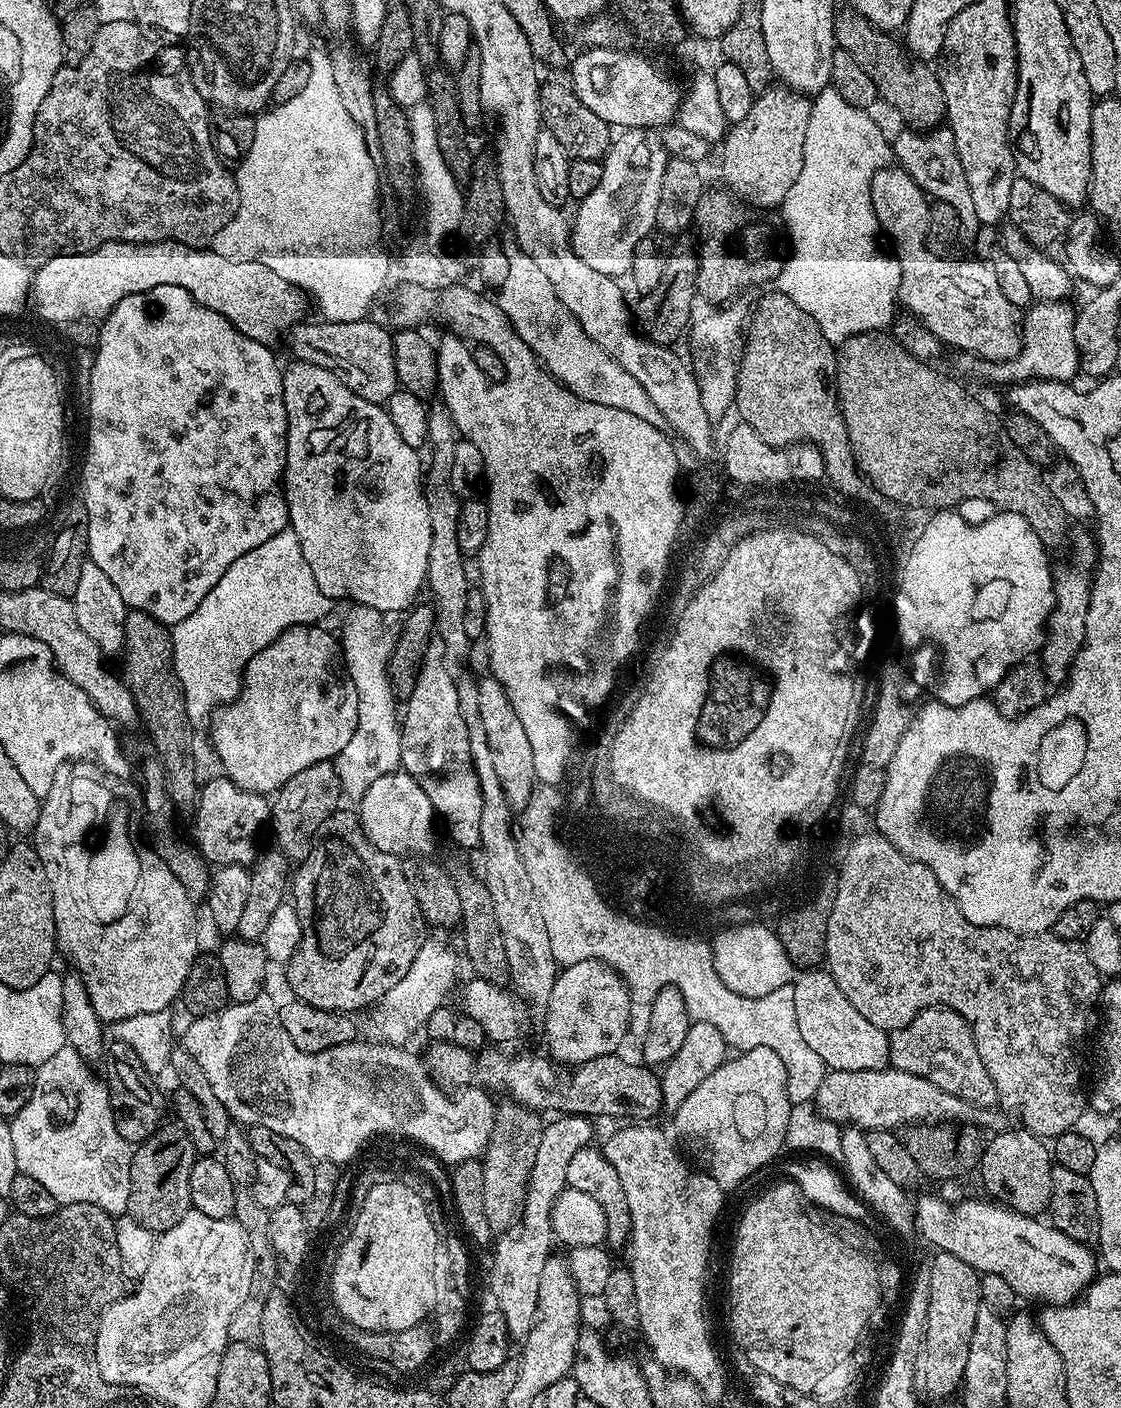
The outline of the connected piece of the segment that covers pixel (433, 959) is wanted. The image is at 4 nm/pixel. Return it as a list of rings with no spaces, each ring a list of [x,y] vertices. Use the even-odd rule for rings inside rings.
[[[427,935],[406,976],[377,1001],[375,1009],[372,1010],[372,1020],[381,1041],[397,1046],[405,1045],[408,1042],[406,1040],[419,1027],[421,1029],[427,1025],[430,1014],[443,1007],[444,998],[456,978],[458,958],[442,936],[445,935]]]

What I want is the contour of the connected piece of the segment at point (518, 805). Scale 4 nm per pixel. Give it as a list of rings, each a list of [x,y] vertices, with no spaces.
[[[481,675],[476,685],[482,726],[486,730],[486,742],[490,745],[490,755],[494,761],[494,770],[498,774],[498,782],[502,782],[502,794],[506,794],[506,802],[510,807],[514,810],[522,809],[528,805],[532,792],[538,787],[534,770],[534,750],[530,750],[530,738],[526,738],[522,721],[519,720],[518,714],[514,714],[514,706],[510,706],[510,698],[495,676]]]

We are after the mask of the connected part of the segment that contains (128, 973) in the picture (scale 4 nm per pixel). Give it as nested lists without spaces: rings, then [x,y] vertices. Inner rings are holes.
[[[57,775],[52,789],[43,797],[34,833],[36,853],[50,869],[55,888],[52,901],[56,947],[76,967],[73,968],[75,975],[82,978],[86,994],[90,996],[90,1006],[94,1006],[94,1014],[98,1014],[102,1022],[165,1011],[169,1007],[167,1004],[183,993],[186,974],[190,974],[190,966],[198,955],[194,902],[186,890],[182,890],[182,882],[178,882],[163,864],[145,863],[145,870],[154,872],[154,908],[148,908],[154,912],[134,910],[112,927],[98,928],[98,940],[88,940],[87,910],[83,895],[77,892],[78,872],[60,872],[66,844],[77,839],[77,834],[70,828],[71,804],[69,777]]]

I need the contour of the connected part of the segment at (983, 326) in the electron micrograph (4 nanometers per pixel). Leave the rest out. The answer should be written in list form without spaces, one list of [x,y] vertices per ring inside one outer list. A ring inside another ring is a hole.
[[[899,166],[880,168],[874,174],[870,186],[870,202],[873,217],[886,235],[892,239],[894,255],[898,265],[898,300],[905,313],[911,314],[925,328],[929,328],[941,345],[962,348],[973,357],[986,361],[1014,359],[1019,354],[1021,337],[1021,309],[1016,308],[1002,294],[998,278],[994,278],[991,263],[980,260],[960,260],[934,255],[926,246],[929,197],[910,178],[910,174]]]

